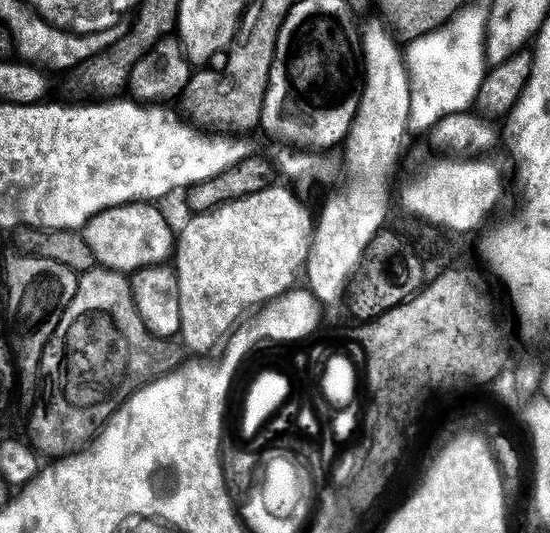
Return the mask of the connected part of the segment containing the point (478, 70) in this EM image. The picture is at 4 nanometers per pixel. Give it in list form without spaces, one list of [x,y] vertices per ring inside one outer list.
[[[472,4],[462,8],[441,29],[422,37],[423,40],[430,40],[430,48],[424,48],[424,50],[430,50],[430,54],[428,54],[428,82],[426,84],[422,82],[424,106],[420,104],[422,112],[418,114],[418,118],[426,118],[426,120],[422,120],[424,122],[424,132],[429,131],[437,122],[442,118],[449,117],[450,114],[467,111],[477,101],[481,84],[488,72],[487,56],[484,50],[487,23],[488,8],[485,5],[476,4],[473,6]]]

